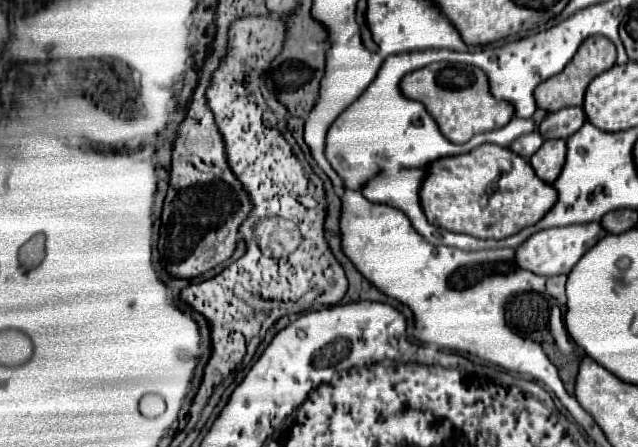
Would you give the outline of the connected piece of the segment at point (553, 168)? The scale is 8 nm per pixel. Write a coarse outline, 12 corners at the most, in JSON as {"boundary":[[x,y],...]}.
{"boundary":[[546,140],[530,158],[540,180],[552,184],[566,160],[566,140]]}

